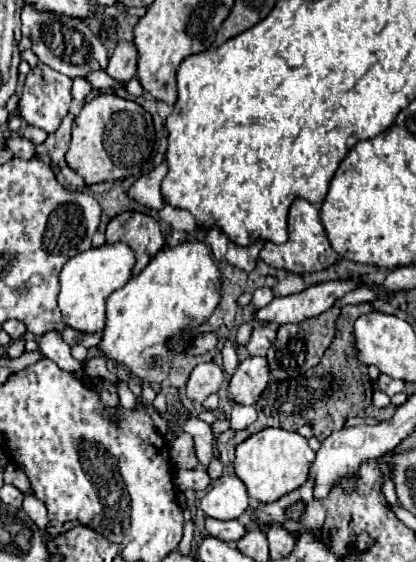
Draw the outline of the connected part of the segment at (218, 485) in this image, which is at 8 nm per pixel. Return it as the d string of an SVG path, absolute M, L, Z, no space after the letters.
M220 476L210 484L208 494L200 502L200 508L206 516L216 520L238 518L248 508L244 482L238 476Z

